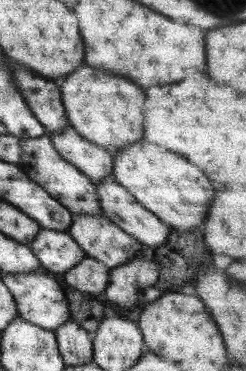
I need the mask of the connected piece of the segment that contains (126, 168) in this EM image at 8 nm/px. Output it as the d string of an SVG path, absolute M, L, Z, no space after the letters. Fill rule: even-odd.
M142 139L130 145L124 145L122 149L117 151L113 156L111 175L115 182L130 193L144 209L153 213L161 222L164 221L165 225L168 223L170 227L182 229L182 231L190 231L190 229L198 227L204 221L206 211L214 199L214 189L212 189L212 185L208 189L208 179L198 167L190 165L186 159L182 159L170 151L166 151L166 155L164 155L162 149L158 149L150 143L144 143Z

